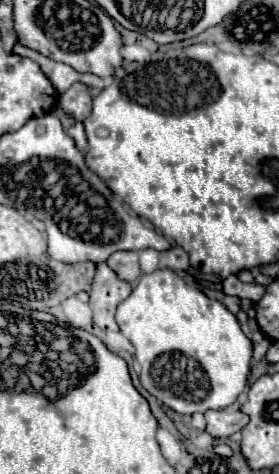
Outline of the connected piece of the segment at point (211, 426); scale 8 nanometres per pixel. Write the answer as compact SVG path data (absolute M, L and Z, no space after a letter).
M208 410L204 416L208 424L206 430L214 438L230 438L248 424L248 414L242 410Z

